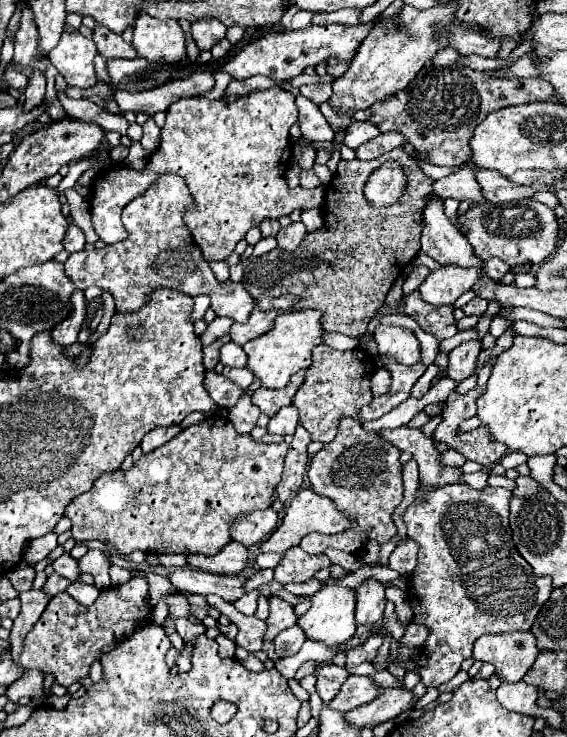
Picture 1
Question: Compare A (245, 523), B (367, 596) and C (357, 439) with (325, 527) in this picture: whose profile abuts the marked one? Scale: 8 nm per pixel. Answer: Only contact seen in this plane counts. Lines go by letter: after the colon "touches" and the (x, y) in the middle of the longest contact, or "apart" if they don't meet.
A: touches (269, 536)
B: apart
C: touches (337, 508)

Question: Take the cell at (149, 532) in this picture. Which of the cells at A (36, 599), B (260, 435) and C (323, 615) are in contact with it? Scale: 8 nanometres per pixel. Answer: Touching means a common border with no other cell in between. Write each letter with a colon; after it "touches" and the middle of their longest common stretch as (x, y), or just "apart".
A: apart
B: touches (264, 442)
C: apart

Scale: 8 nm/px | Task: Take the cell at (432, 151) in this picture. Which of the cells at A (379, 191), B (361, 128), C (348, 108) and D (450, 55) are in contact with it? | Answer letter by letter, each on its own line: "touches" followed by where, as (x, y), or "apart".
A: apart
B: touches (375, 126)
C: touches (400, 90)
D: touches (443, 65)

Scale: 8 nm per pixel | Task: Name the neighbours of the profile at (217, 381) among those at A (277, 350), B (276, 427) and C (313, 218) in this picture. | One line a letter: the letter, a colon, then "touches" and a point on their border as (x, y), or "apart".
A: apart
B: apart
C: apart

